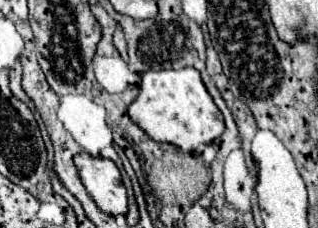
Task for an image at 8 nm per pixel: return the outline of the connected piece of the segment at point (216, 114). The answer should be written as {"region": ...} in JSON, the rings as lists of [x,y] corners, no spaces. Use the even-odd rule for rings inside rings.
{"region":[[[193,67],[143,73],[139,95],[131,103],[129,115],[151,139],[177,145],[183,151],[195,151],[201,143],[213,143],[225,131],[225,119]]]}

